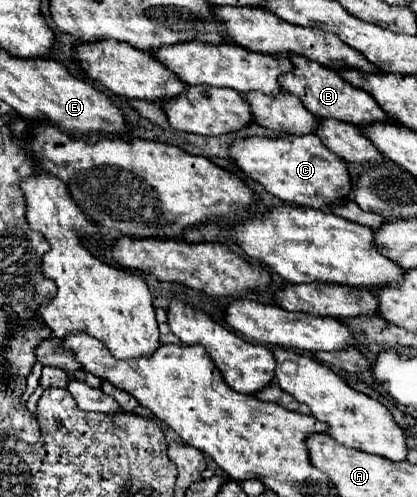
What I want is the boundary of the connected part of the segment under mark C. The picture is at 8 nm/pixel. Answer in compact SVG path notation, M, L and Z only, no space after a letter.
M315 134L237 138L231 142L229 158L247 178L259 182L269 194L297 206L323 208L337 198L347 198L351 192L351 176L347 172L347 164L329 152Z

